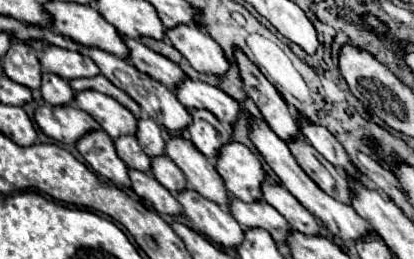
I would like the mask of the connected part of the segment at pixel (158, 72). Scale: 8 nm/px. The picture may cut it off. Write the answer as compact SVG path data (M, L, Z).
M123 34L123 42L127 42L127 48L131 50L129 62L131 62L137 70L141 70L141 72L149 74L151 78L155 78L157 82L161 82L163 86L173 88L175 84L179 84L179 82L185 78L185 76L183 76L183 70L181 70L175 62L171 62L169 58L165 58L165 56L153 52L153 50L147 48L141 40L127 38L127 36Z

